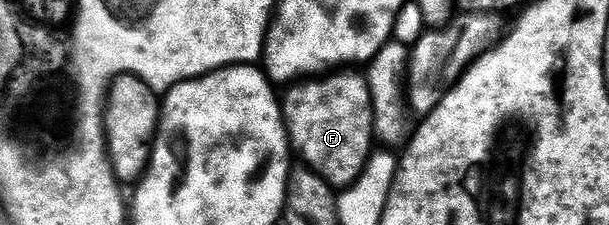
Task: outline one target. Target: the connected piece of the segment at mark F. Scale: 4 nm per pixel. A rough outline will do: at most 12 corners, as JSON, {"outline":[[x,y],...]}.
{"outline":[[364,74],[301,81],[283,95],[300,162],[333,189],[375,144]]}

